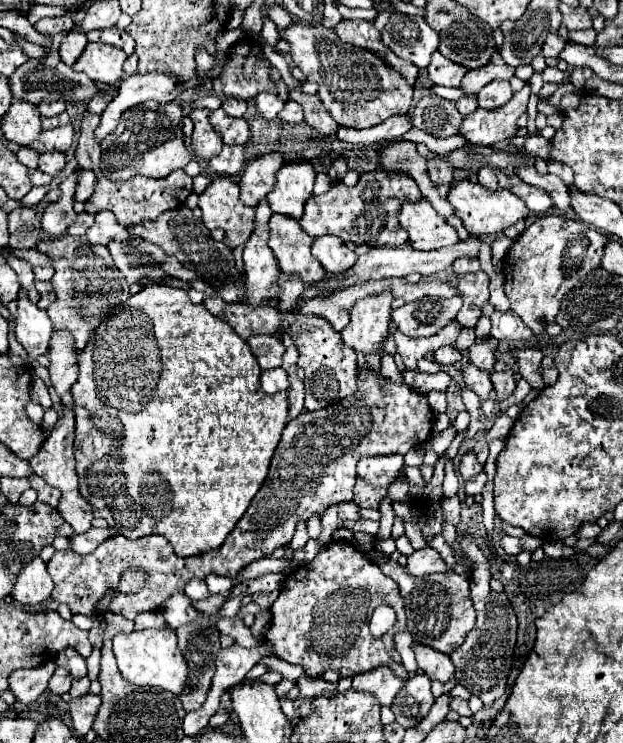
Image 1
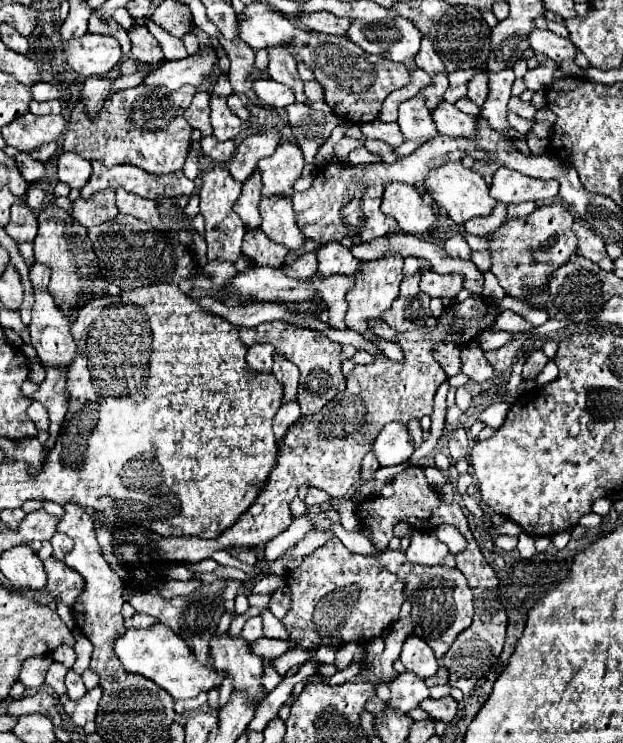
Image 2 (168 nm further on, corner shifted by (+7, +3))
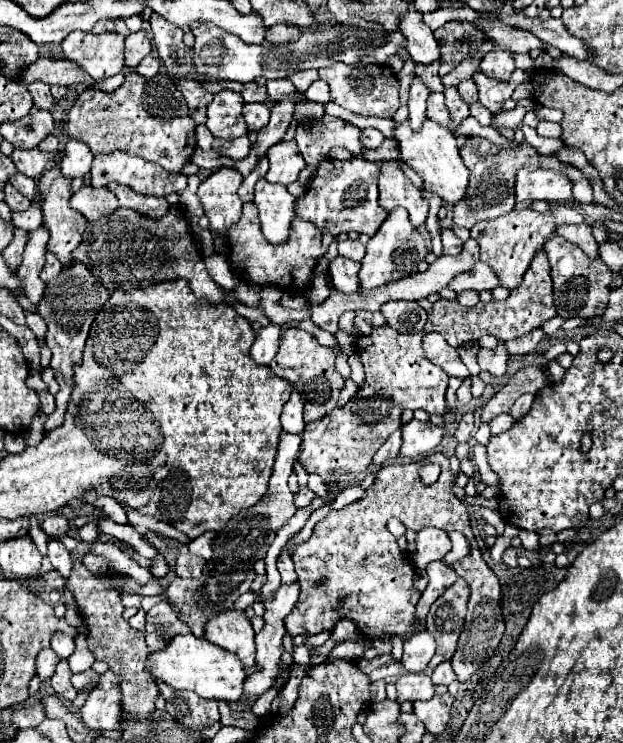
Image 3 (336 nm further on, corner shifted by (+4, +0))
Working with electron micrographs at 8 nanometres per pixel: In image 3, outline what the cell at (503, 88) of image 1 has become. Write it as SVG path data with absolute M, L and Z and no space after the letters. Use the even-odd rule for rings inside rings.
M469 79L469 81L461 81L459 83L459 93L461 93L461 97L463 97L463 101L465 103L475 103L477 99L479 99L479 93L477 93L477 85L475 85L475 81L473 79Z

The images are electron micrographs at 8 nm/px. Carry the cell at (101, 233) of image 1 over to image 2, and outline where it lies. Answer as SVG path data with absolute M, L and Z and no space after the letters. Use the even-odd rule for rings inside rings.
M102 190L100 194L92 194L92 198L76 198L70 202L70 216L76 218L84 228L92 228L104 222L110 222L118 214L114 202L114 190Z

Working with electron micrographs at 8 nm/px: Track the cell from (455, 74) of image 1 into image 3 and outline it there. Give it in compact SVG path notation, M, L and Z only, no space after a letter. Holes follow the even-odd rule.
M411 5L407 15L401 19L399 31L407 37L407 53L419 65L429 65L439 59L439 43L433 37L433 31L421 23L421 13Z

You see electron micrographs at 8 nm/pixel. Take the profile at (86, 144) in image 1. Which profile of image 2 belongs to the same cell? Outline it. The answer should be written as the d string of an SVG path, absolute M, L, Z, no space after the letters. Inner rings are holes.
M118 68L116 72L110 72L106 76L92 76L92 78L86 78L84 82L84 88L82 88L82 98L84 98L84 104L86 104L86 110L88 110L88 116L96 116L96 112L102 108L102 102L108 98L110 94L110 88L112 88L112 82L120 76Z

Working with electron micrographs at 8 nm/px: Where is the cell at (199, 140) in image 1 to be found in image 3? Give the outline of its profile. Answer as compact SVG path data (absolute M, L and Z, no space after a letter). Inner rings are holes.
M181 79L179 81L179 91L183 93L185 101L187 101L187 107L189 107L189 113L191 113L191 119L201 125L207 121L207 105L211 103L213 99L213 93L207 93L199 87L199 83L195 79Z

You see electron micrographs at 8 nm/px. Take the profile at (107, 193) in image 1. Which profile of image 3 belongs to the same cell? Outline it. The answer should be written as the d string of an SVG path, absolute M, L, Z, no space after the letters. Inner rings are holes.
M111 153L111 155L99 155L93 159L91 167L91 185L93 187L107 187L111 181L131 187L135 193L141 195L153 195L153 197L167 197L171 193L181 193L187 189L187 177L183 173L167 173L159 165L151 165L143 161L141 157L131 157L127 153Z

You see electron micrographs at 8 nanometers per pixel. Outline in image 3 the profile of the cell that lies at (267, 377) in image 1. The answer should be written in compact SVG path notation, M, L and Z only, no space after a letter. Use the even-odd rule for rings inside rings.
M277 325L263 327L251 345L251 359L259 365L269 365L277 353L279 335L281 335L281 329Z

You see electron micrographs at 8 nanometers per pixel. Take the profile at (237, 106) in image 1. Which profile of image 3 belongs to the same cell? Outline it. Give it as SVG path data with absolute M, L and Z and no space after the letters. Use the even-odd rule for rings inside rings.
M245 103L243 119L249 125L249 131L259 131L269 121L269 107L265 103Z

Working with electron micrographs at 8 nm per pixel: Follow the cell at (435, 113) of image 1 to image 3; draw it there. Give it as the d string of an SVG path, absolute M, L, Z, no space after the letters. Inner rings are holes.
M437 60L435 63L431 63L431 65L419 65L419 67L417 67L419 79L427 85L429 91L435 91L435 93L443 91L443 83L441 83L441 77L439 77L438 73L440 64L441 61Z

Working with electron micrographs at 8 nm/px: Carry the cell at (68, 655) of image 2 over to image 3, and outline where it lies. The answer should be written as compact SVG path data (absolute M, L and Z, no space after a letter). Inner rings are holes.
M55 633L55 637L51 639L51 649L59 655L59 659L67 659L75 651L75 643L69 635Z

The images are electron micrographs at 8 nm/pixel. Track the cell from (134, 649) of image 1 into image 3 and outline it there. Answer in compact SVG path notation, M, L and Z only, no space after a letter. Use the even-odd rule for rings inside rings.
M193 633L175 635L161 649L153 651L145 661L145 669L151 673L151 677L163 681L171 689L191 691L203 699L223 699L223 701L241 699L243 681L247 677L235 653L227 653L225 649L211 645L207 639L197 639Z

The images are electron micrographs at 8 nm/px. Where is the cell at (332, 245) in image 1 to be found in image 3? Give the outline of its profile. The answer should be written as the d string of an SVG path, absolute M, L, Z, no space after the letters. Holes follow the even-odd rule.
M335 257L329 263L329 277L331 277L333 287L343 293L357 291L359 289L359 279L357 279L359 267L361 265L357 261L351 261L345 257Z

